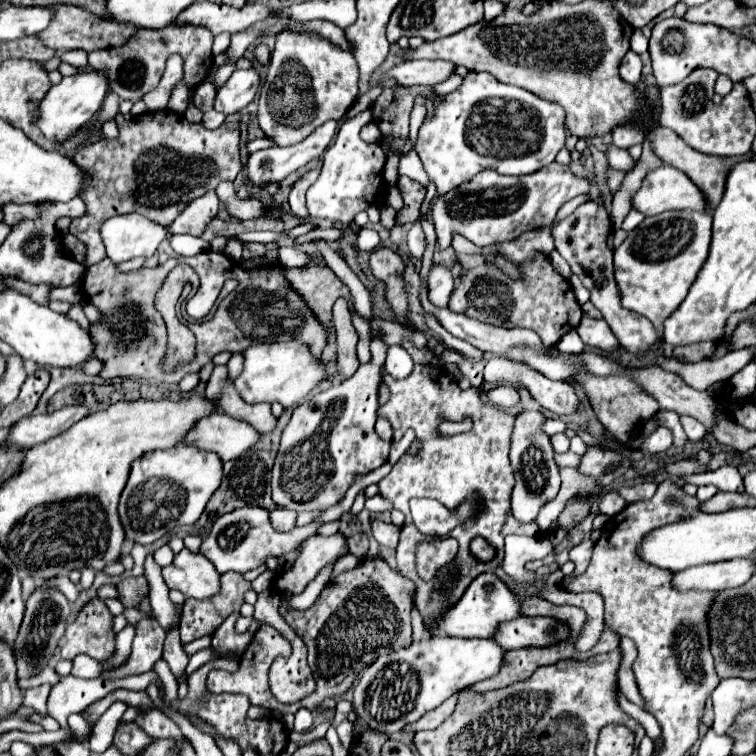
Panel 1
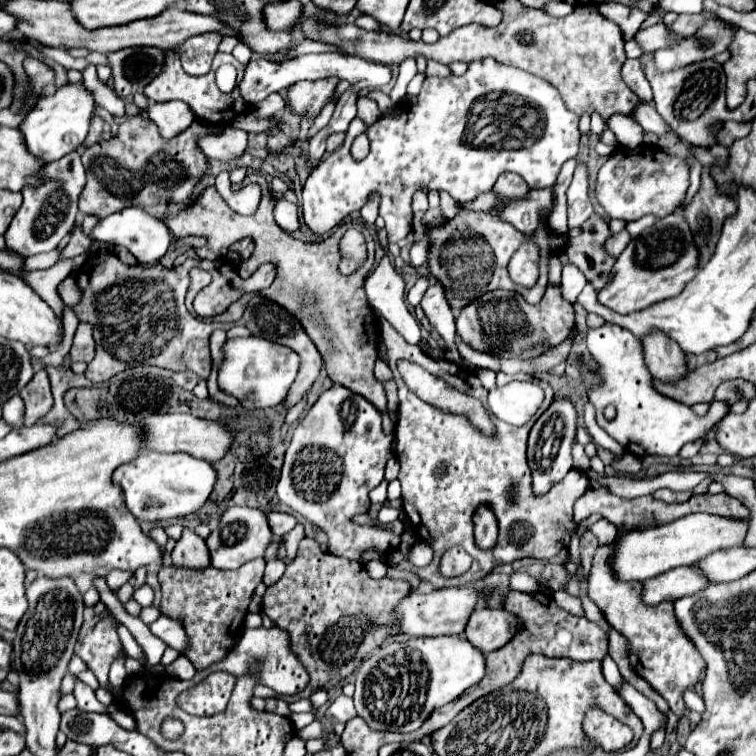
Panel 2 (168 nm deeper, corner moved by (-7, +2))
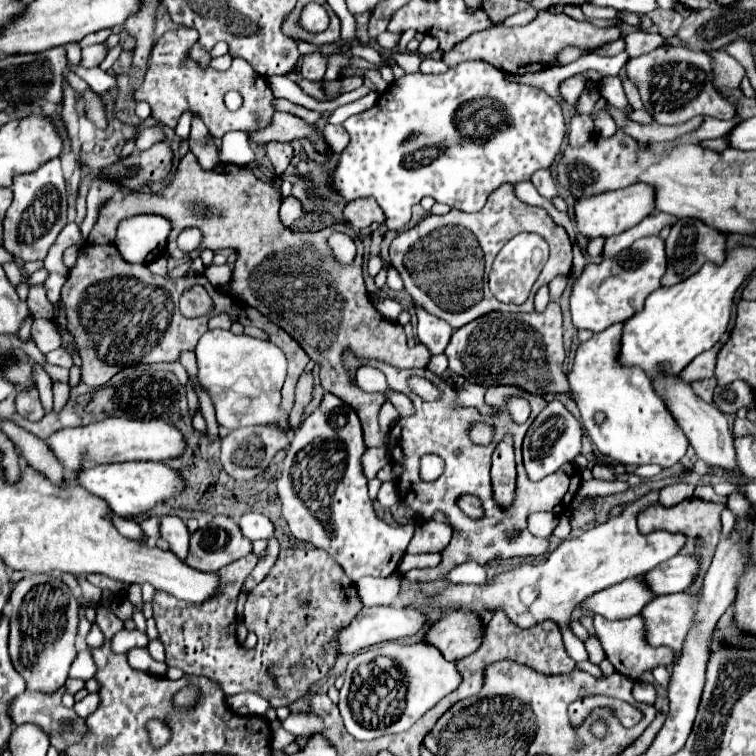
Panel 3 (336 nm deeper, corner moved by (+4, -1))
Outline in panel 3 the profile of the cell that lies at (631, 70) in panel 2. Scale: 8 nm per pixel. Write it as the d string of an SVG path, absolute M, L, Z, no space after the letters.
M622 79L622 85L624 85L624 91L626 91L626 97L632 105L632 109L644 109L642 105L642 99L640 99L640 93L636 89L636 85L630 81L630 79Z

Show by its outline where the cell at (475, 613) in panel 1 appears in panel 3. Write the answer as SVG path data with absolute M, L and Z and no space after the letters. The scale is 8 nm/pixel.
M396 605L364 607L360 611L360 615L342 631L342 635L340 635L340 653L358 653L358 651L368 649L372 645L378 645L382 641L412 637L414 633L418 633L422 629L422 625L426 625L426 615L416 605L406 605L406 607L396 607Z

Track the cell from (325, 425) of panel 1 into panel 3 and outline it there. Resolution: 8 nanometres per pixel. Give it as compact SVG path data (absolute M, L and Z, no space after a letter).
M324 393L322 403L294 431L294 439L278 469L280 475L276 477L278 497L282 501L282 517L286 519L290 533L296 539L310 541L314 547L328 551L354 583L364 575L390 577L398 569L398 563L404 557L404 551L416 529L412 521L394 529L376 517L372 501L368 497L368 479L360 465L360 457L364 455L364 451L366 445L362 439L362 425L356 411L336 395Z

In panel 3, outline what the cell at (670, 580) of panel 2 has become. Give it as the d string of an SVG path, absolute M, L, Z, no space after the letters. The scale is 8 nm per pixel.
M628 579L622 583L612 585L612 589L604 589L594 593L586 599L584 609L592 611L594 615L602 615L606 619L628 619L638 615L648 601L656 595L642 579Z

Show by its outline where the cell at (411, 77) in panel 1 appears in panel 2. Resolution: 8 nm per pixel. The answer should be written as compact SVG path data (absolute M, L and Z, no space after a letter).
M305 54L305 56L297 56L297 58L291 58L291 60L283 60L283 62L275 62L275 60L269 60L269 58L263 58L263 56L255 56L251 58L251 62L247 64L247 70L245 70L245 76L239 84L239 90L241 90L241 96L251 102L251 104L257 104L259 100L267 98L271 92L279 92L283 90L285 86L291 86L299 80L309 80L309 78L329 78L329 76L335 76L335 78L343 78L343 80L349 80L351 82L351 88L339 98L337 106L335 106L335 112L329 120L329 124L319 130L313 138L311 138L311 144L309 144L309 150L307 150L307 164L317 164L323 156L325 156L325 142L327 142L327 136L333 134L333 132L345 132L349 122L357 116L357 94L363 90L363 88L375 88L375 86L383 86L391 80L391 70L383 64L375 64L375 62L367 62L363 58L355 58L355 56L345 56L345 54Z

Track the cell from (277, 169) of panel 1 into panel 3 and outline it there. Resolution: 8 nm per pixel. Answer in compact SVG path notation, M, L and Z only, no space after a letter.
M328 125L328 127L324 127L322 137L324 137L324 141L326 141L326 145L328 145L328 151L330 151L332 155L338 155L338 153L348 145L348 133L346 133L342 127L338 127L338 125Z

